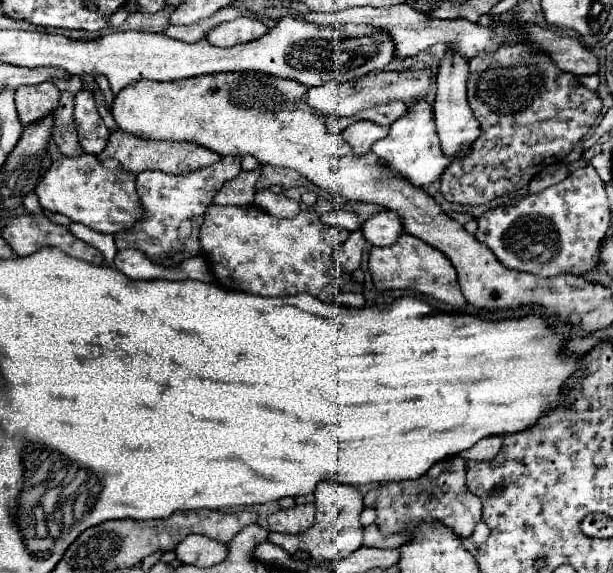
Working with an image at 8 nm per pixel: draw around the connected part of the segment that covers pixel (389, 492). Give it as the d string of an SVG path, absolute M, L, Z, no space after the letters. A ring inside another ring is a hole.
M446 458L436 462L424 476L416 480L404 482L386 482L378 484L366 492L364 504L376 508L378 518L376 524L384 534L398 534L404 530L412 530L420 522L440 520L450 526L458 536L472 536L476 524L480 522L482 502L468 490L464 490L464 460L462 458Z

